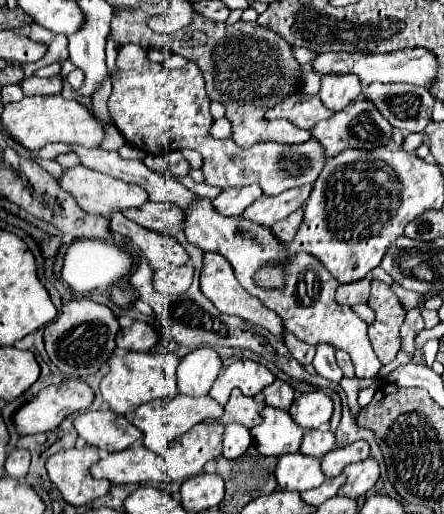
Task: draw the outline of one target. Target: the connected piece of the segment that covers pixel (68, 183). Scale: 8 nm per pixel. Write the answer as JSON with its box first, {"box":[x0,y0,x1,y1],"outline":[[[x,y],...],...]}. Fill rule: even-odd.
{"box":[60,165,148,215],"outline":[[[76,165],[76,167],[68,169],[60,179],[60,187],[76,199],[80,209],[84,209],[86,213],[92,213],[92,215],[108,215],[108,209],[124,211],[130,207],[140,207],[140,205],[144,205],[144,201],[148,201],[148,195],[138,185],[130,185],[120,179],[108,177],[104,173],[96,173],[84,165]]]}

